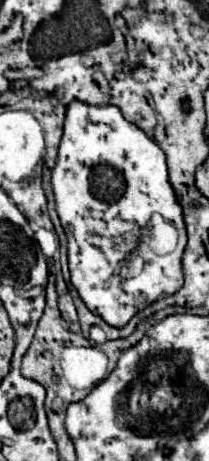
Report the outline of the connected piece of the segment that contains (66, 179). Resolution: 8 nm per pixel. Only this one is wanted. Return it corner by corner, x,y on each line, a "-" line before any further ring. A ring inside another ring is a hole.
72,101
64,117
64,135
60,141
58,161
52,169
52,187
56,195
56,211
68,237
68,261
72,285
84,299
86,307
100,315
112,327
124,327
138,311
160,299
162,295
172,295
182,287
182,251
186,247
186,231
182,223
182,207
176,201
172,185
168,181
164,151
134,123
126,121
122,111
114,105
88,105
82,101
-
154,213
160,213
164,221
178,229
178,245
170,255
156,255
156,265
148,263
140,279
112,279
116,265
124,261
132,249
138,247
140,237
146,233
148,221

